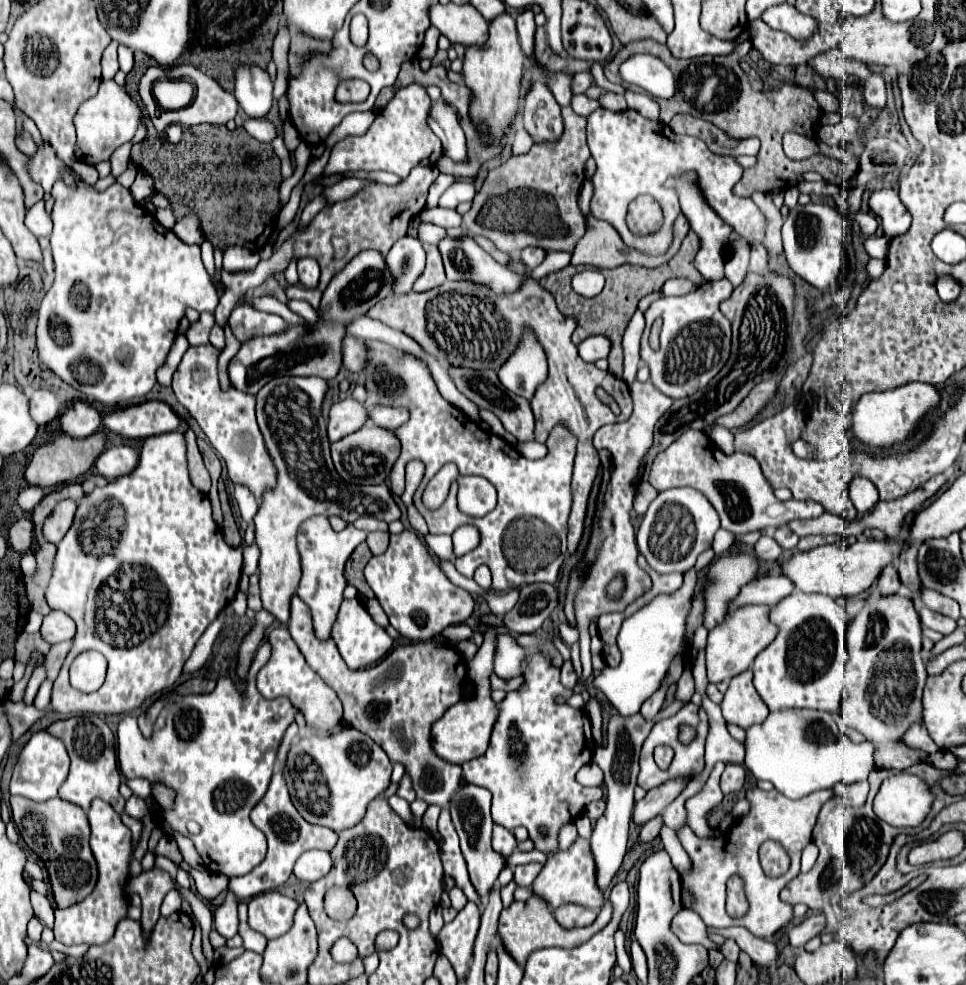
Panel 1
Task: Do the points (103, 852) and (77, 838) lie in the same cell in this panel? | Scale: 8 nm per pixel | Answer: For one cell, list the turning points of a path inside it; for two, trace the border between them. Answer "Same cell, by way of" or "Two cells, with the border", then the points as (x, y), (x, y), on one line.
Two cells, with the border (80, 902), (94, 891), (99, 876), (96, 859), (92, 849), (89, 847), (91, 830), (87, 811)

